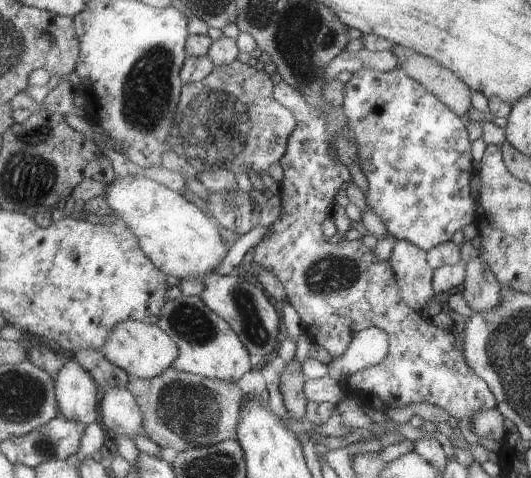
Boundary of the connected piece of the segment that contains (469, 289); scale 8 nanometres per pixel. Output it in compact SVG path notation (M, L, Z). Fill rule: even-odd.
M473 253L472 259L464 264L467 270L461 292L473 312L491 311L502 302L502 282L495 272Z

